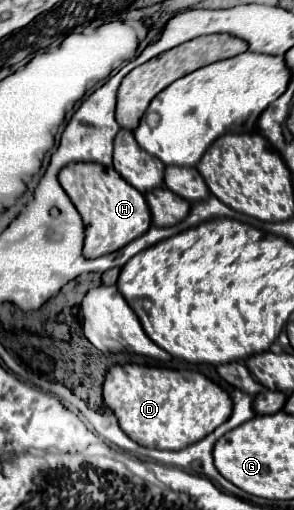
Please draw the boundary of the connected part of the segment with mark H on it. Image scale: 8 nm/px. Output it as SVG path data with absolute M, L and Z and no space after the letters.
M87 162L67 164L61 170L59 184L81 214L85 226L85 258L99 258L111 254L135 240L137 236L145 234L151 226L151 214L145 198L131 184L127 184L113 168L103 168L101 164Z

